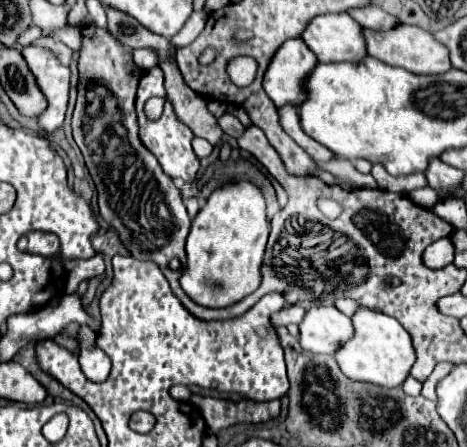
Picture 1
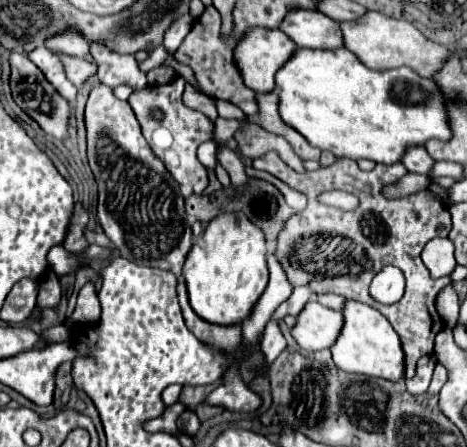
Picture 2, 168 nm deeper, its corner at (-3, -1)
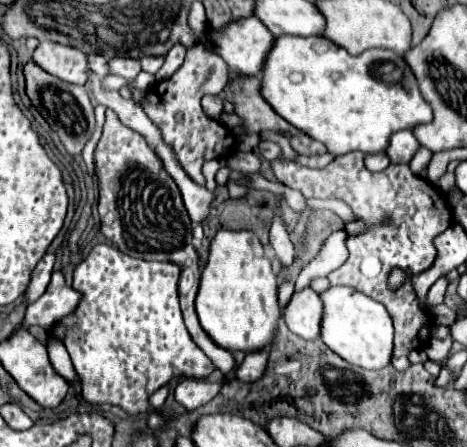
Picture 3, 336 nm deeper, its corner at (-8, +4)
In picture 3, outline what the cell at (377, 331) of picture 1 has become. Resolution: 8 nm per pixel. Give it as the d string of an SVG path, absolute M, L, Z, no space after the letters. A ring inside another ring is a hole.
M330 287L320 297L324 301L320 339L350 365L358 365L362 369L388 367L394 351L394 327L386 307L352 287Z

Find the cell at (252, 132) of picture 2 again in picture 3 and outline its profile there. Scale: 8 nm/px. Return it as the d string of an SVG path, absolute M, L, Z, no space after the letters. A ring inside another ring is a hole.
M262 139L262 141L260 141L260 145L258 145L258 149L260 149L262 157L264 157L264 159L268 159L268 161L272 161L272 159L280 157L280 145L278 145L278 143L274 143L274 141L266 141L266 139Z

